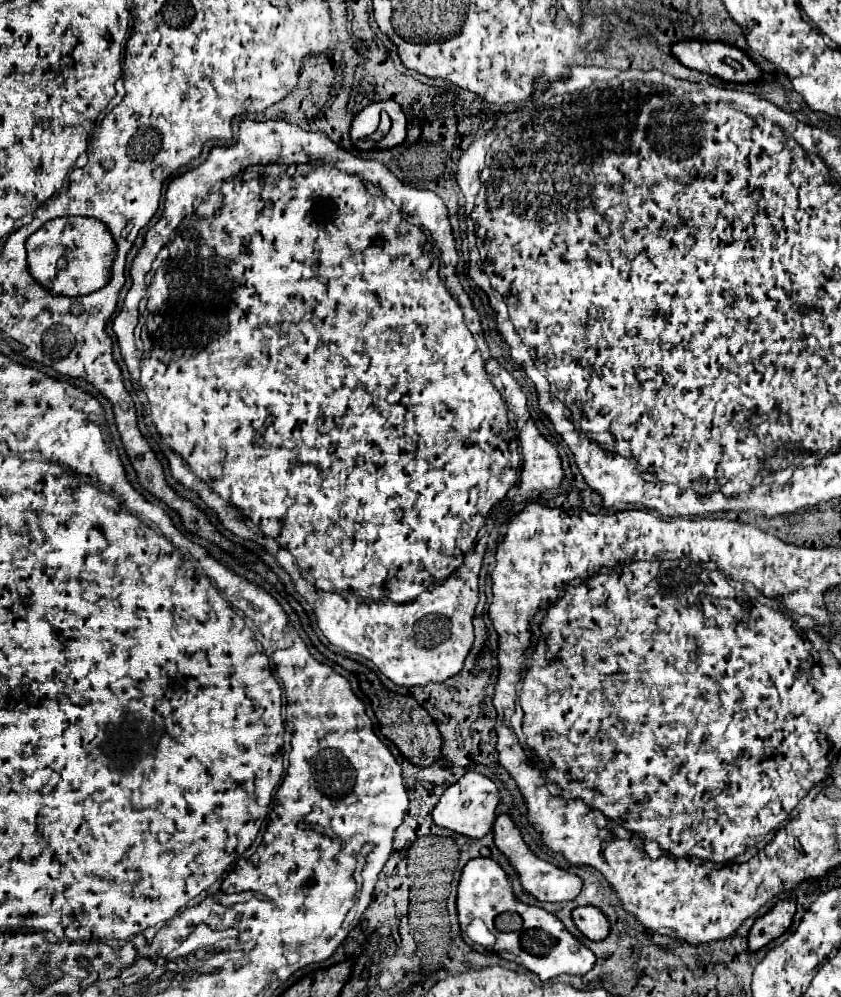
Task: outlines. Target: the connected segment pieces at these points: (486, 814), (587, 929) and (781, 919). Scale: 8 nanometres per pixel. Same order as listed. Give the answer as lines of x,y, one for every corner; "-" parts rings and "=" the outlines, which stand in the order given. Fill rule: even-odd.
470,771
458,783
454,783
452,787
444,791
438,805
432,811
432,817
434,817
434,823
442,829
450,829
470,839
480,839
490,833
492,821
496,819
498,803
500,803
500,795
498,795
496,785
488,777
=
592,905
586,907
576,907
572,911
572,921
578,927
582,935
586,935
590,941
602,941
610,933
610,923
604,917
602,911
598,911
=
792,899
778,901
772,911
768,911
764,917
756,919
748,933
748,949
758,951
766,947
770,941
778,939
782,933
788,931
792,923
792,915
796,913
796,903

